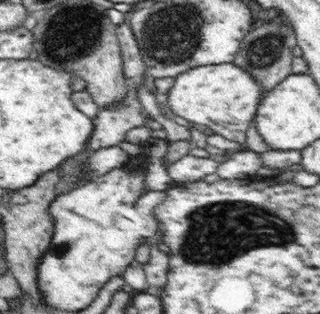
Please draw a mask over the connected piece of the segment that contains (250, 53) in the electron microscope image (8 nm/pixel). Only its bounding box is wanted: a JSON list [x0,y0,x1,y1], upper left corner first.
[233,17,297,100]

